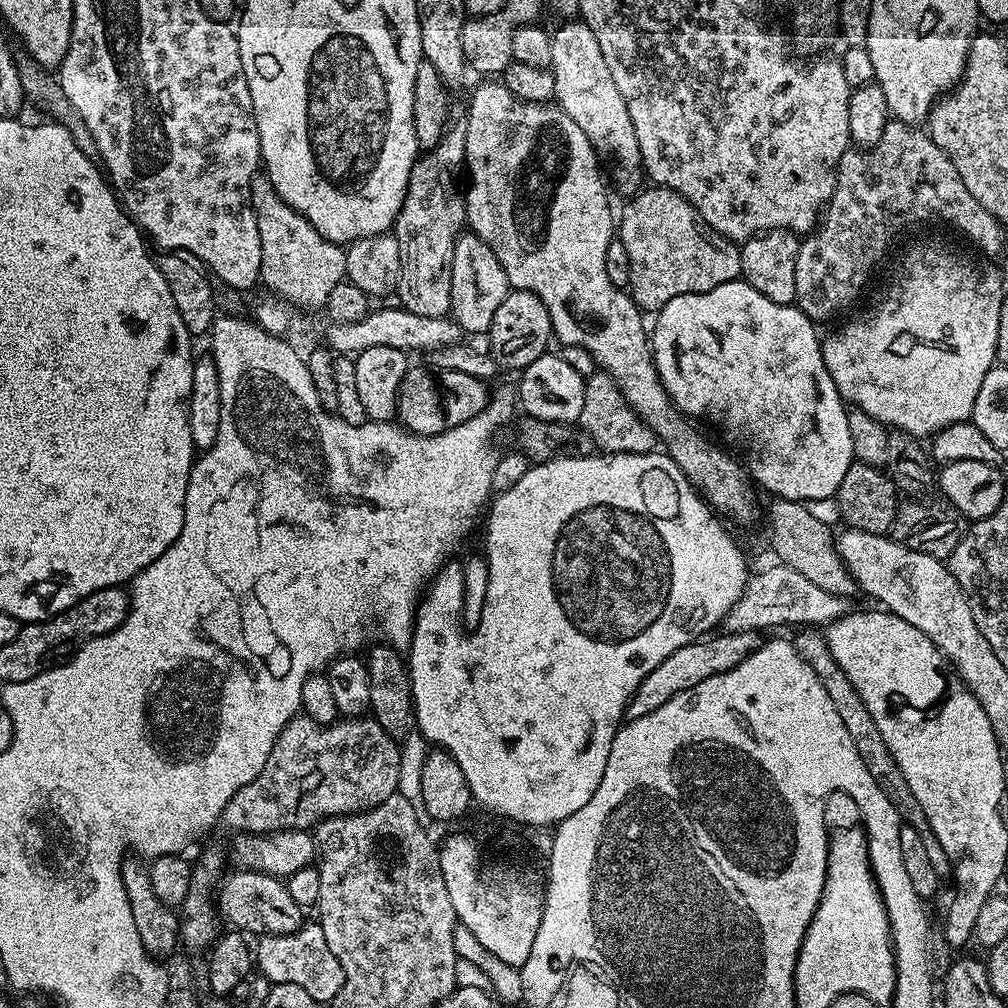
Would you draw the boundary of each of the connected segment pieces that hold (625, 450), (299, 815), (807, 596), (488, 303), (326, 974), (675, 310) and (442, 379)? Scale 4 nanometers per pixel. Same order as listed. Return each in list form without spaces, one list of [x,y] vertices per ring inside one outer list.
[[[596,370],[584,381],[584,401],[578,424],[590,434],[597,449],[604,454],[646,454],[653,451],[658,444],[656,435],[628,404],[614,378],[603,370]]]
[[[297,714],[284,727],[282,734],[278,734],[278,738],[270,750],[270,758],[266,758],[266,766],[262,766],[262,774],[258,774],[258,778],[254,778],[254,782],[250,782],[242,790],[238,790],[238,794],[234,794],[234,798],[230,798],[230,802],[224,807],[222,813],[222,824],[233,828],[233,833],[236,834],[269,833],[292,829],[308,830],[319,824],[321,820],[327,820],[329,816],[348,816],[351,812],[364,812],[368,808],[378,806],[382,802],[386,802],[386,798],[397,795],[399,788],[396,787],[400,784],[400,747],[401,745],[393,740],[390,734],[386,734],[386,730],[382,730],[382,726],[378,726],[378,722],[371,718],[340,718],[334,724],[320,724],[311,716]]]
[[[785,564],[753,573],[739,596],[738,602],[724,617],[723,627],[730,632],[764,632],[766,628],[778,626],[826,626],[848,614],[849,601],[842,596],[830,594],[805,578],[798,570]]]
[[[461,234],[454,246],[452,259],[452,307],[451,315],[465,333],[487,333],[494,322],[494,313],[498,306],[508,297],[510,285],[506,270],[502,270],[502,262],[494,254],[482,238],[474,234]]]
[[[305,922],[298,930],[290,934],[278,934],[277,936],[262,936],[254,944],[254,964],[259,975],[265,976],[270,983],[294,982],[294,986],[302,986],[307,990],[310,998],[314,998],[321,1006],[331,1005],[332,999],[342,990],[344,975],[342,974],[342,962],[334,958],[330,946],[326,946],[326,934],[322,934],[319,923]]]
[[[743,279],[731,280],[722,286],[714,286],[709,292],[698,294],[682,294],[678,298],[670,298],[666,306],[662,306],[655,313],[656,325],[650,328],[650,343],[652,345],[652,359],[656,362],[656,369],[660,375],[660,381],[668,391],[668,397],[681,413],[688,418],[701,416],[712,424],[717,424],[730,439],[744,447],[748,455],[746,468],[751,479],[757,485],[761,484],[768,492],[773,492],[773,497],[782,500],[798,500],[801,502],[813,502],[812,500],[831,501],[836,492],[842,486],[842,478],[846,478],[846,470],[854,462],[852,443],[850,442],[850,422],[848,421],[849,409],[846,401],[838,394],[834,386],[834,378],[830,378],[830,370],[826,370],[824,350],[821,337],[816,337],[817,325],[803,310],[791,304],[779,304],[770,302],[766,294],[758,294],[754,286],[744,283]]]
[[[409,367],[400,387],[398,416],[407,431],[419,436],[437,436],[447,428],[474,418],[488,405],[490,388],[485,381],[470,374],[439,371],[435,367]]]

